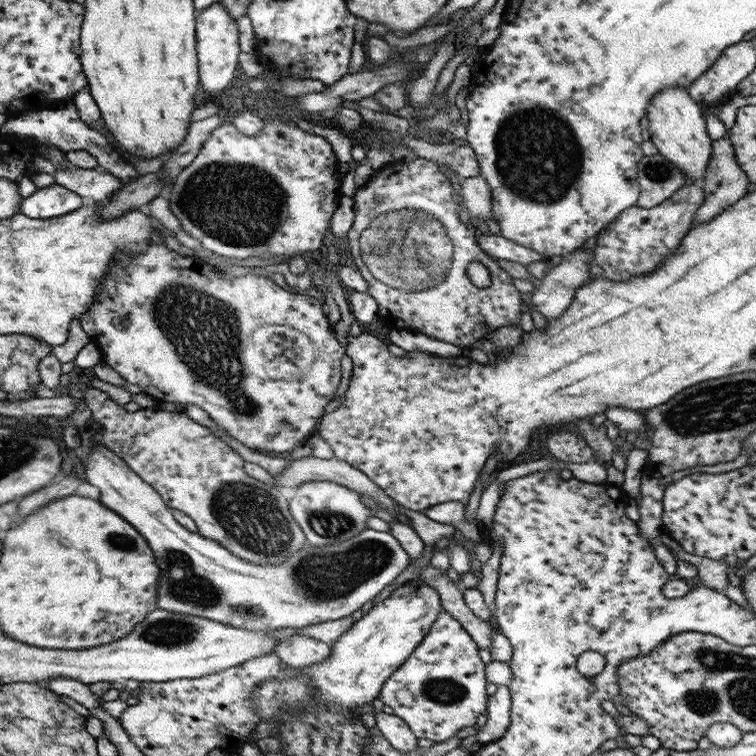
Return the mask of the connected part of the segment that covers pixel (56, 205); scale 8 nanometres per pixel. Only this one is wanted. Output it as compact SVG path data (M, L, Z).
M54 183L38 188L21 202L20 213L34 219L50 219L74 213L82 207L82 197L67 187Z

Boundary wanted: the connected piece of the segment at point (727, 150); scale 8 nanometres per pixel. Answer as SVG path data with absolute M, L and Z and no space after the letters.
M728 129L722 139L713 141L712 157L708 169L706 169L706 176L701 181L705 199L694 215L693 227L716 219L716 216L722 210L734 206L748 192L750 180L748 180L747 174L740 169L736 161L735 151L730 142L730 134L731 130Z

